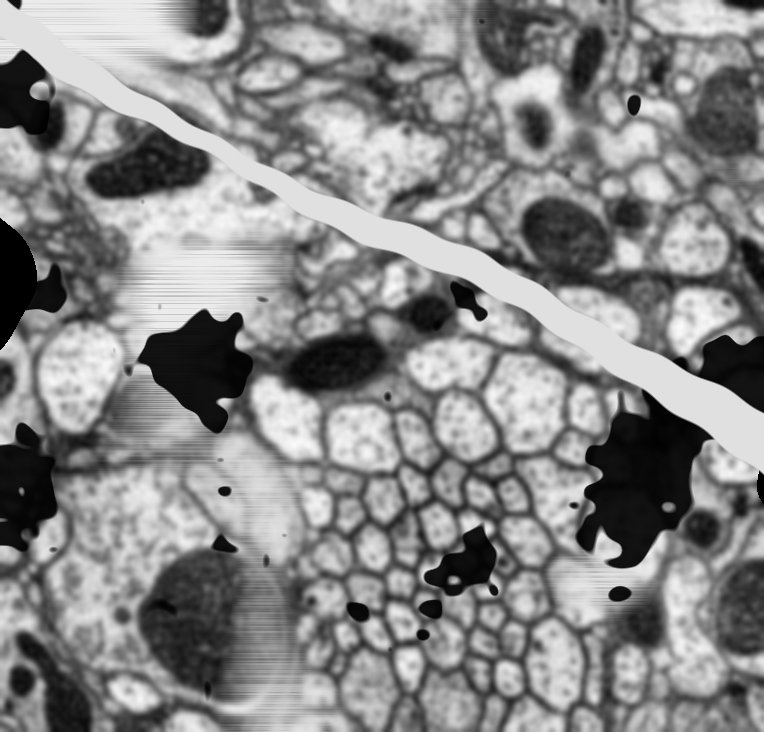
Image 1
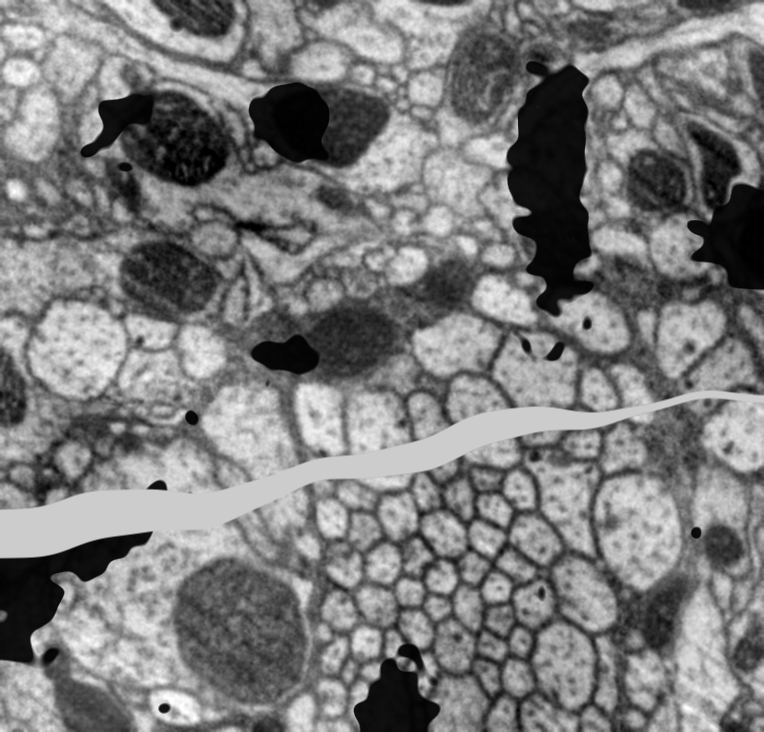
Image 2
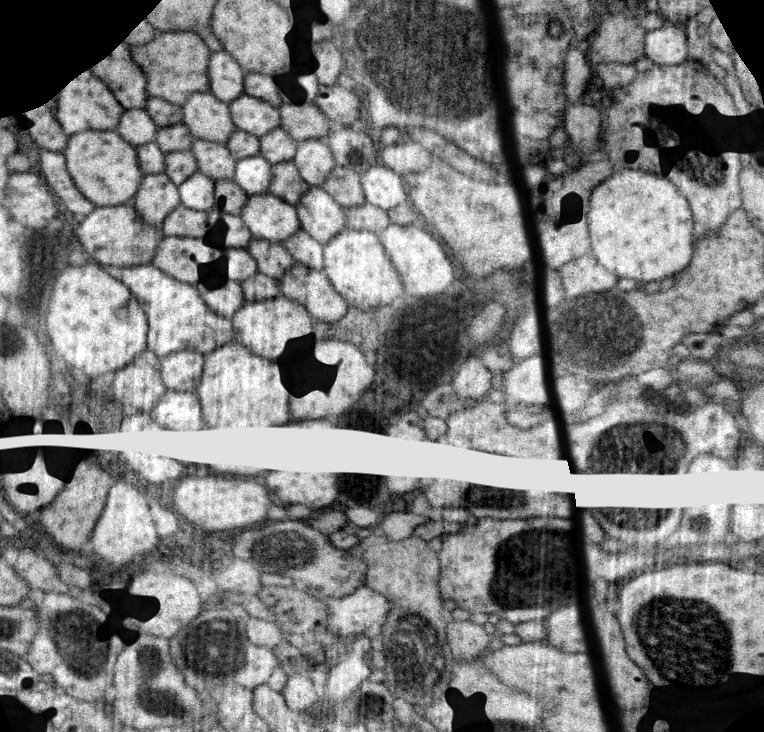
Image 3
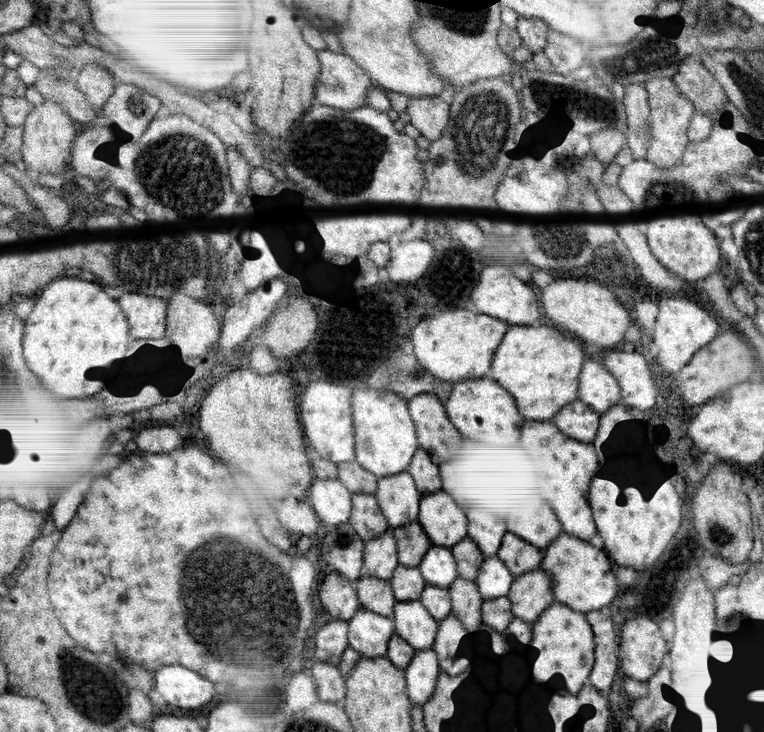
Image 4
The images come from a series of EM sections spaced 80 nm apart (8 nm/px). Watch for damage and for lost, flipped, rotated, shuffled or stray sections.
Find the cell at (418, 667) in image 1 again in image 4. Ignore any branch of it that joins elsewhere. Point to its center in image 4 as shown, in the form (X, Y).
(424, 672)

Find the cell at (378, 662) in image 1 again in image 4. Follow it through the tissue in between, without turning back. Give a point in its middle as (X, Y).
(378, 703)

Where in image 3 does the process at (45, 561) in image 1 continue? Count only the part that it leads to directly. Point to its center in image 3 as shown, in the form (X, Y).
(581, 123)

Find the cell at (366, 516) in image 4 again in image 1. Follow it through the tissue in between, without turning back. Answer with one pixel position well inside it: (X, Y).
(351, 513)

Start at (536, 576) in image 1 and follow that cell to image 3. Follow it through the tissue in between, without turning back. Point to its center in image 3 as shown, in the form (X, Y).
(156, 197)

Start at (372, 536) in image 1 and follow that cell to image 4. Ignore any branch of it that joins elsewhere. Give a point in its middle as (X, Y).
(382, 554)

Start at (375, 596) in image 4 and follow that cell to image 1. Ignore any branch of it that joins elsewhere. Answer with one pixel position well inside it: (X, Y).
(370, 591)

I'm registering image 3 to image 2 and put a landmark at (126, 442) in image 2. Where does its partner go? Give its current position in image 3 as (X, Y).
(543, 159)

